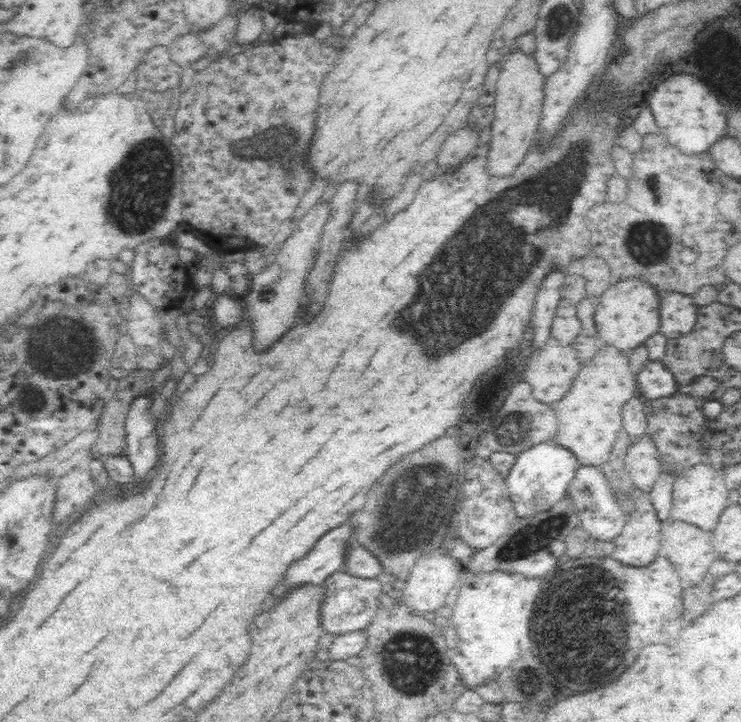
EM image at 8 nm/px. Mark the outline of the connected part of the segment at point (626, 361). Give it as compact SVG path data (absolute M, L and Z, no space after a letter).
M612 344L604 346L598 350L596 356L588 358L588 362L583 364L581 362L580 372L574 380L574 386L570 388L568 396L560 402L556 402L556 414L558 414L558 434L556 434L556 440L564 446L568 446L570 450L574 450L580 458L582 464L600 464L604 462L606 454L610 452L610 448L614 446L616 442L616 436L618 432L622 430L622 406L632 400L638 392L638 384L636 382L636 374L632 372L632 366L630 366L630 358L620 352L618 348L614 348Z

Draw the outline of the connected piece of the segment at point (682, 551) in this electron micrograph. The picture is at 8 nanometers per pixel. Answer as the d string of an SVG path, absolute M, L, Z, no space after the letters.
M674 522L664 528L668 558L676 564L678 574L692 584L706 576L716 556L716 550L706 542L706 536L704 530L684 522Z

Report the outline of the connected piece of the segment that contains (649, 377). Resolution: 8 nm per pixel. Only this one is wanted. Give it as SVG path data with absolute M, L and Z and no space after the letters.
M662 359L650 360L638 374L638 382L646 398L670 398L672 394L682 391L680 381Z

